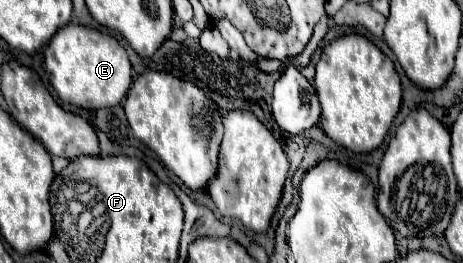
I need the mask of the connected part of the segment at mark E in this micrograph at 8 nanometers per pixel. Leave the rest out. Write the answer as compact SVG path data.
M65 25L51 37L45 47L45 71L61 101L85 109L119 105L133 81L129 57L117 39L85 25Z

